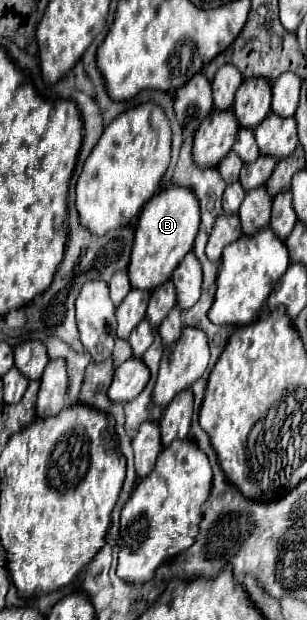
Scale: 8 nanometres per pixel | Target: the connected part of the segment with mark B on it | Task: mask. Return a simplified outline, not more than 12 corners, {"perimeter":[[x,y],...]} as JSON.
{"perimeter":[[172,185],[144,205],[128,277],[152,291],[192,251],[200,205]]}

